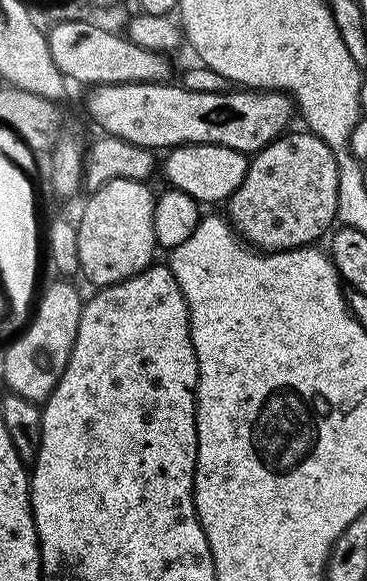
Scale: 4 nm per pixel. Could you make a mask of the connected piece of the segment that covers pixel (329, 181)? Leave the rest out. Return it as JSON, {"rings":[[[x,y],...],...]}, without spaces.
{"rings":[[[300,128],[297,134],[285,132],[270,145],[251,155],[248,171],[232,197],[226,203],[227,217],[243,241],[260,252],[297,250],[299,246],[319,243],[324,233],[333,229],[338,208],[338,164],[336,153],[317,134]]]}

